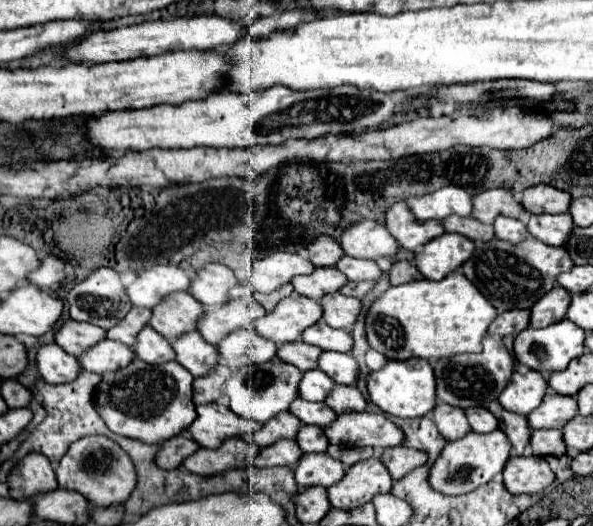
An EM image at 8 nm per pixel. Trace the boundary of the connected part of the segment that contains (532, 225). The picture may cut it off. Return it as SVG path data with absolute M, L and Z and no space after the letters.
M536 214L528 220L528 232L550 246L564 246L568 234L572 234L574 222L572 216L566 214Z

